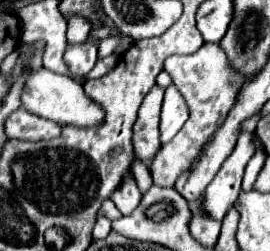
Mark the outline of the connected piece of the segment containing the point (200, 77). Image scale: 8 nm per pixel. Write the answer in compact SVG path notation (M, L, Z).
M204 43L192 55L168 57L164 63L164 71L172 77L174 85L178 87L178 91L182 93L182 97L190 109L190 119L186 121L186 125L180 129L180 133L170 143L162 145L162 149L158 151L158 155L154 157L152 167L150 167L154 185L174 187L178 175L192 167L202 145L214 135L220 121L224 121L226 113L230 111L230 107L234 105L234 101L242 89L246 77L242 73L236 73L234 69L230 69L228 57L224 57L224 49L220 49L220 45L208 45L208 43Z

